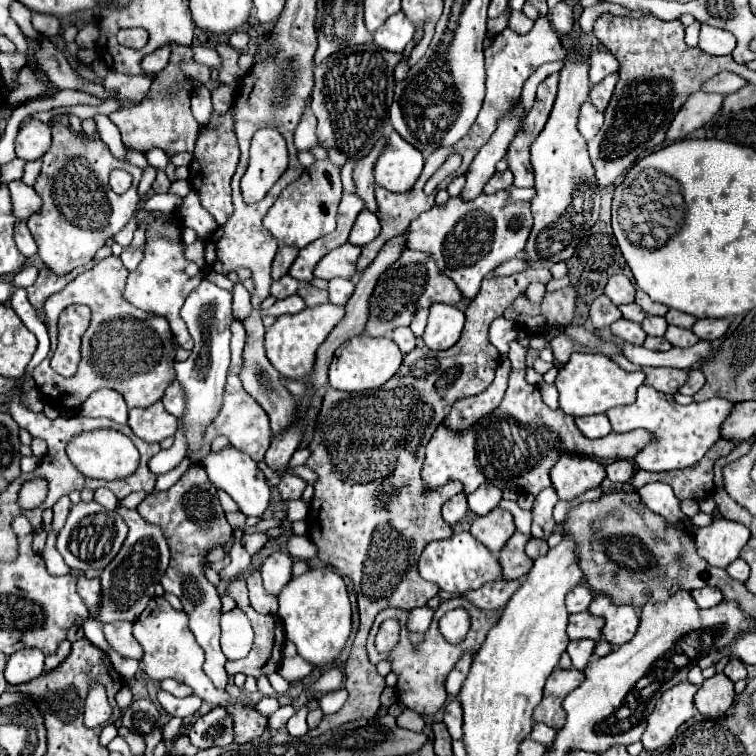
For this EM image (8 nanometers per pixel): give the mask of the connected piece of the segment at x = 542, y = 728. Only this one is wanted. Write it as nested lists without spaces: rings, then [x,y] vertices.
[[[533,723],[533,731],[531,731],[529,737],[531,737],[533,741],[543,743],[545,747],[551,747],[551,743],[553,743],[553,739],[555,739],[555,731],[553,731],[551,727],[543,725],[543,723]]]

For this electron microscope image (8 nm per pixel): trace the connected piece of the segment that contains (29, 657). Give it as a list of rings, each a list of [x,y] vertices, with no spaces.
[[[21,649],[7,659],[5,679],[9,685],[27,683],[43,673],[45,655],[39,649]]]

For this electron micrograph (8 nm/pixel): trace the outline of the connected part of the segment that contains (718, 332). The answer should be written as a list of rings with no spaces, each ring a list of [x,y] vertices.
[[[699,319],[693,325],[693,333],[700,340],[713,341],[713,339],[723,337],[727,327],[729,327],[729,319]]]

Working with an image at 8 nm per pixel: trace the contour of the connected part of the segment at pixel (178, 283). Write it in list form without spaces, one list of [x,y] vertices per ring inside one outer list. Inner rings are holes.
[[[149,213],[145,219],[139,221],[139,225],[145,225],[145,237],[147,245],[143,251],[143,259],[135,271],[129,273],[127,277],[127,287],[125,287],[125,297],[129,303],[133,303],[137,309],[161,315],[169,321],[169,327],[173,331],[173,337],[177,339],[177,345],[183,349],[193,347],[193,339],[179,317],[179,309],[185,303],[185,297],[201,283],[203,271],[185,257],[185,243],[181,241],[183,227],[171,227],[163,225],[159,221],[157,213]]]

